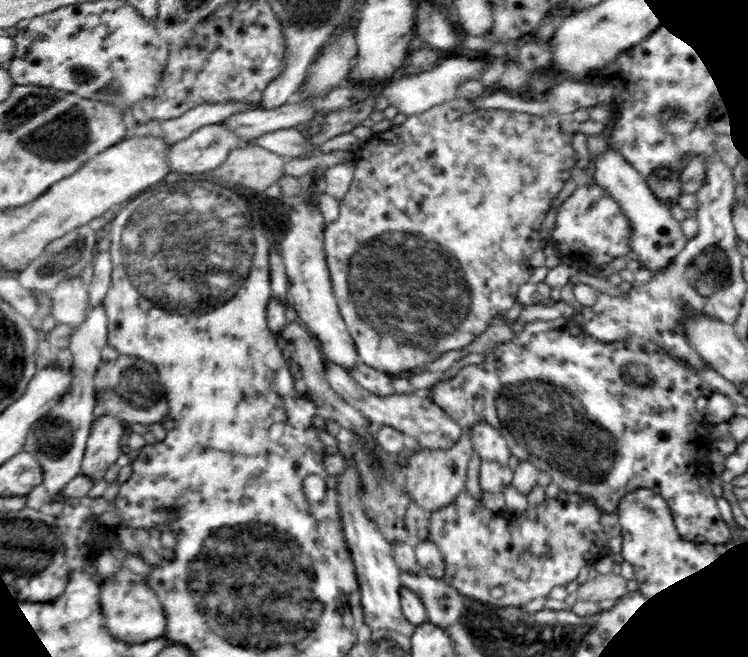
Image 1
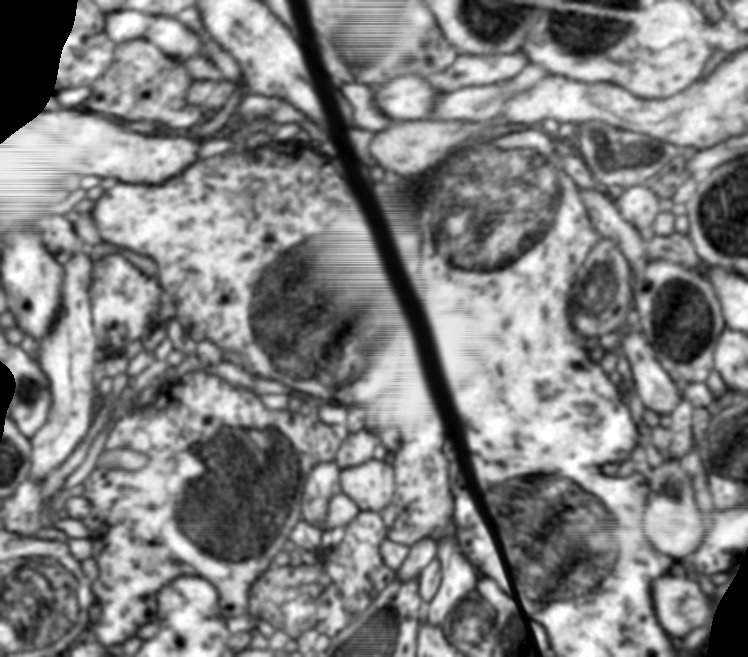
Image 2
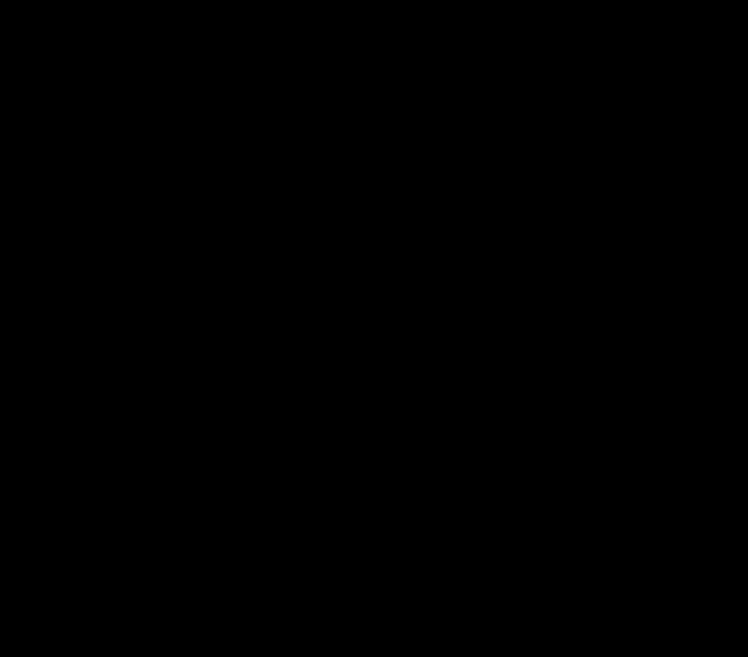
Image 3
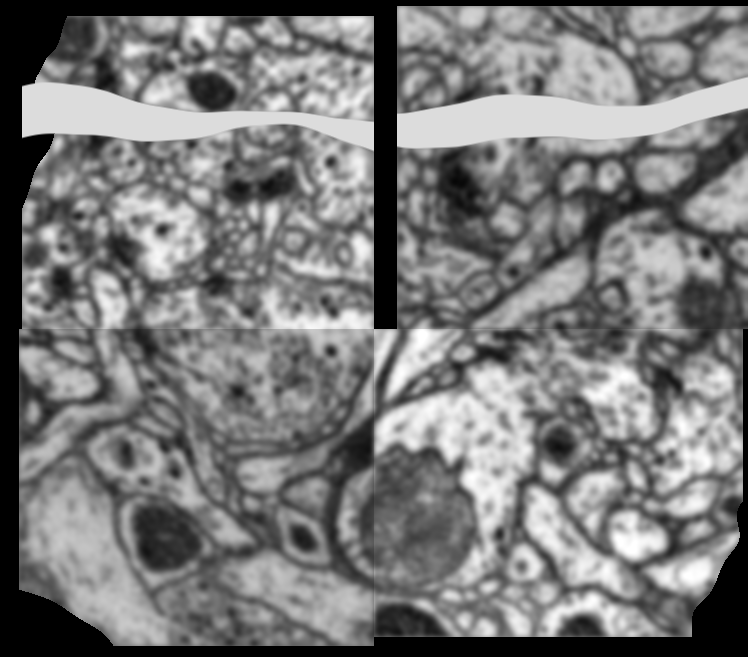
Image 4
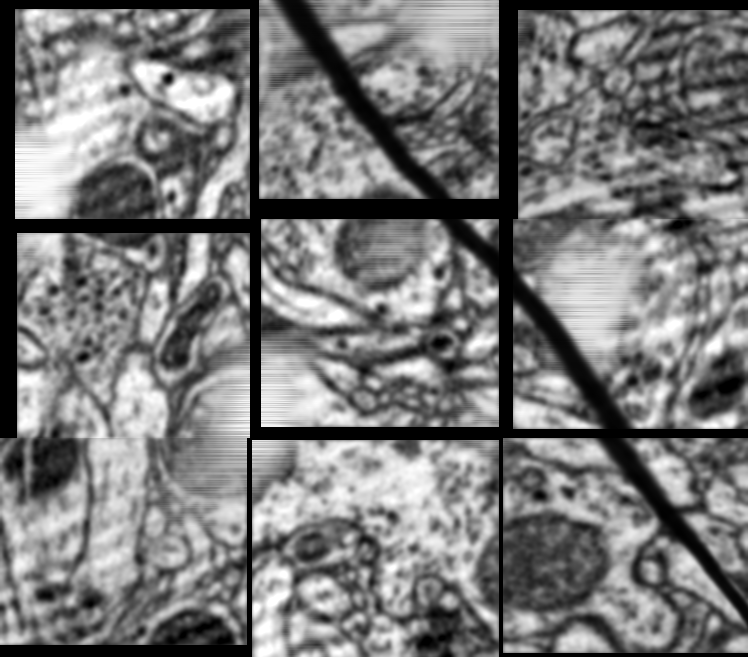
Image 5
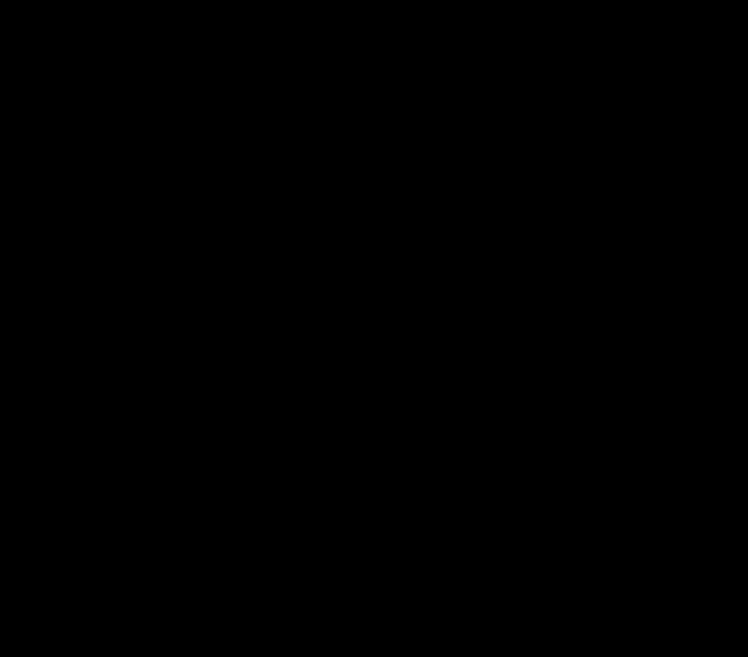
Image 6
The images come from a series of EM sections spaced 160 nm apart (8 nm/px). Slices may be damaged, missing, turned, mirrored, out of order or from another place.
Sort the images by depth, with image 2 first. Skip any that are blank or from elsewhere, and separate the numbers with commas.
2, 1, 5, 4

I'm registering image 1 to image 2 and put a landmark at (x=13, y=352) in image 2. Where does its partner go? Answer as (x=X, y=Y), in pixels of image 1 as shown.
(x=708, y=228)

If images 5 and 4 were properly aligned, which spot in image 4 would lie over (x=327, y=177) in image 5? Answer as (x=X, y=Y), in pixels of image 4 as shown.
(x=263, y=358)

